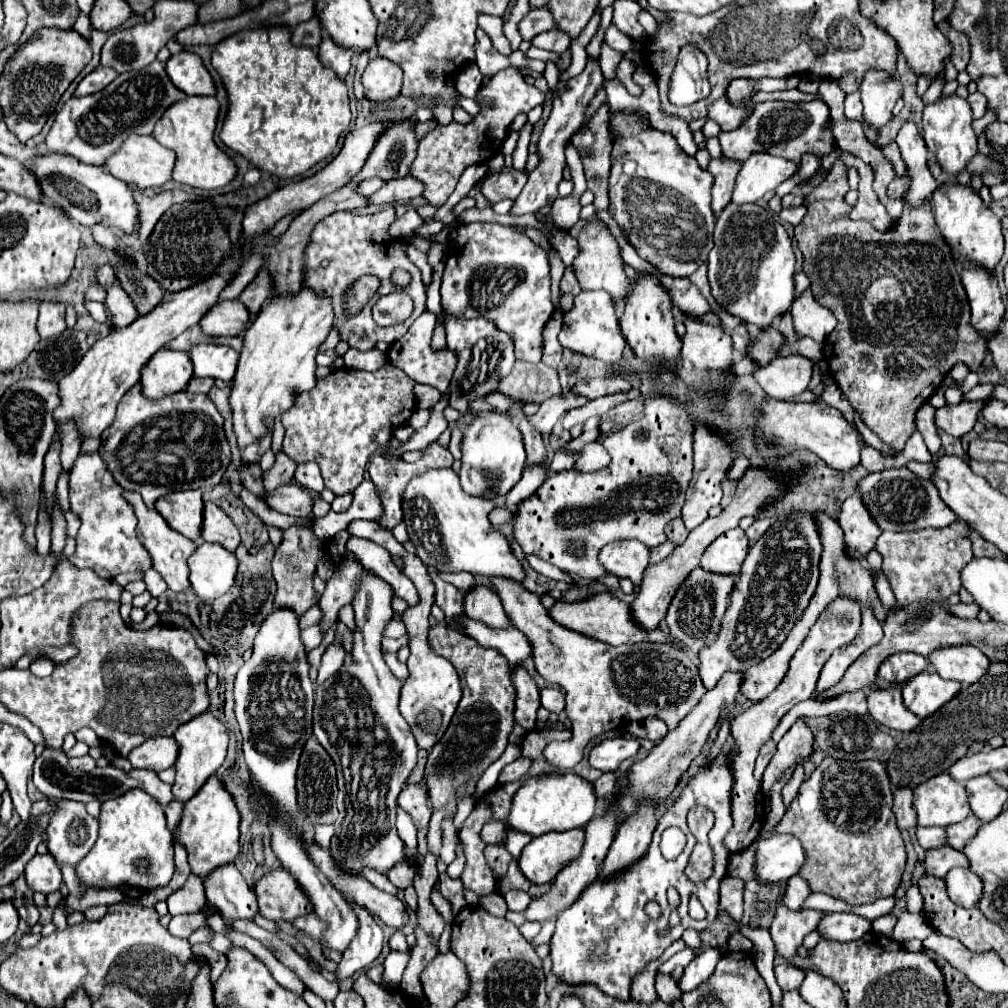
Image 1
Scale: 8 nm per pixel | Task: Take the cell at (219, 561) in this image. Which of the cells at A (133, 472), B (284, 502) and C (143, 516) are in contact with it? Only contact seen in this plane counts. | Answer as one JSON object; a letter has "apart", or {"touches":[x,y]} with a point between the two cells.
{"A":"apart","B":"apart","C":{"touches":[188,565]}}

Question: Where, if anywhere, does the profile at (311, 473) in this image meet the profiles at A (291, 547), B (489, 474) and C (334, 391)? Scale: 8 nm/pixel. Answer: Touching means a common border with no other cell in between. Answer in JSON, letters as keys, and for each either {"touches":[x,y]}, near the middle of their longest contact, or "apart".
{"A":"apart","B":"apart","C":{"touches":[318,468]}}

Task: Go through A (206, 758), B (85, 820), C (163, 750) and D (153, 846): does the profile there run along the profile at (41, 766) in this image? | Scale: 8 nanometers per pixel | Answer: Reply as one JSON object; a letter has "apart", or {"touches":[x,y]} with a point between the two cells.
{"A":{"touches":[171,792]},"B":{"touches":[69,799]},"C":{"touches":[145,769]},"D":{"touches":[139,789]}}

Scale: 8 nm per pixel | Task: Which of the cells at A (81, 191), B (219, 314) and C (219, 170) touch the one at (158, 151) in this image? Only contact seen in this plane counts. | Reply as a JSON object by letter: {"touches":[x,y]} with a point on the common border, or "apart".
{"A":{"touches":[115,175]},"B":"apart","C":{"touches":[169,149]}}

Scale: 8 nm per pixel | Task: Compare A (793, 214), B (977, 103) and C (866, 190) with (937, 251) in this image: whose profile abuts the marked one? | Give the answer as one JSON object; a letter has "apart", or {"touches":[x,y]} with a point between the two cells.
{"A":{"touches":[803,216]},"B":"apart","C":{"touches":[868,222]}}

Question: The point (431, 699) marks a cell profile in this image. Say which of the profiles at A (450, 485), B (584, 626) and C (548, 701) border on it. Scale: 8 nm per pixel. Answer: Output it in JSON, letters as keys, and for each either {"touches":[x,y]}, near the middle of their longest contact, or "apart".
{"A":{"touches":[421,560]},"B":"apart","C":"apart"}

